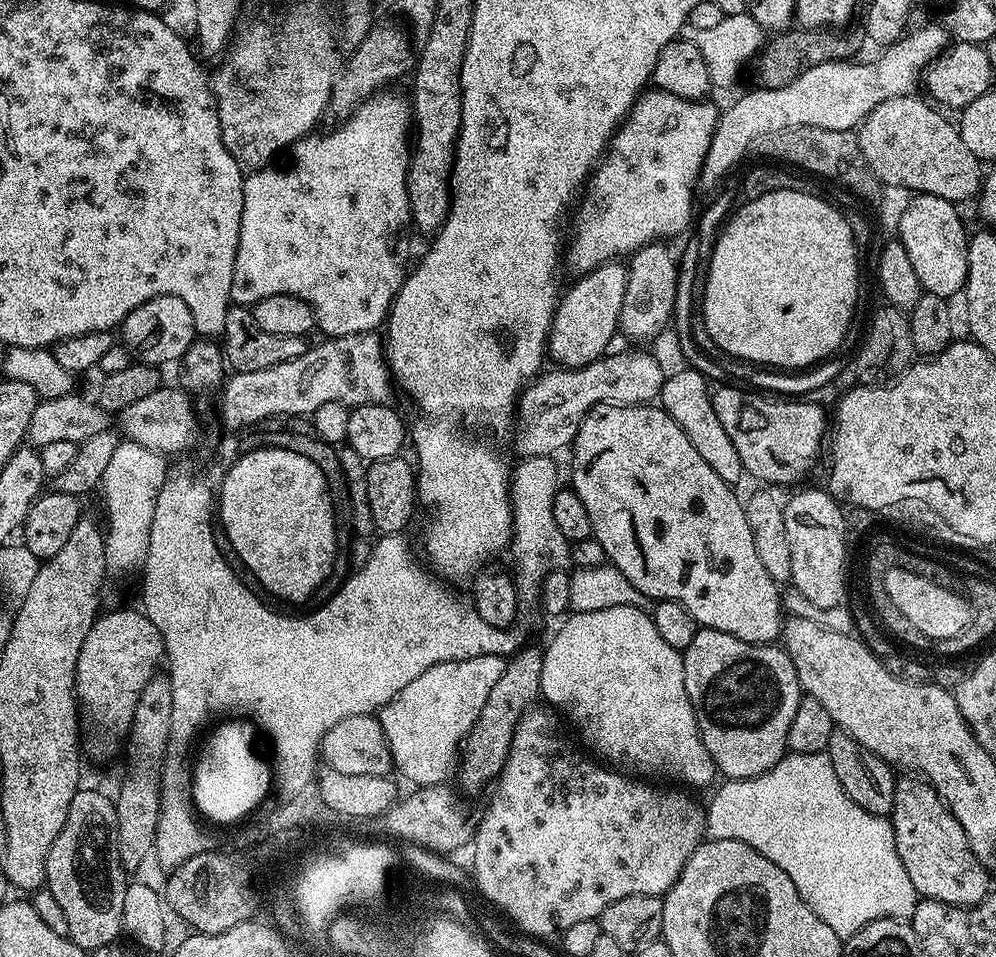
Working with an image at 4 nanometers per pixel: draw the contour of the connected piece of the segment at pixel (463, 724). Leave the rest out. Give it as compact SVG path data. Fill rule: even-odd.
M479 656L454 662L438 662L430 666L430 670L418 674L418 678L414 678L414 682L406 686L406 690L402 690L387 706L381 708L378 719L390 746L395 771L400 771L406 779L413 780L413 785L416 786L445 783L449 779L447 776L452 771L452 775L457 771L458 753L468 739L468 733L472 731L482 706L486 706L490 690L494 690L494 684L498 682L498 678L502 678L505 663L505 657L502 656Z

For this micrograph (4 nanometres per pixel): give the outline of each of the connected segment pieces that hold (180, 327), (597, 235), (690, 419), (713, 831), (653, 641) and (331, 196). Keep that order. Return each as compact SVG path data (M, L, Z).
M159 296L150 302L142 302L138 310L129 314L118 329L118 336L139 363L165 366L171 360L179 361L197 339L196 323L190 314L190 306L186 306L182 298Z
M648 90L637 99L636 105L632 107L631 112L624 118L623 124L620 125L617 133L612 138L612 143L608 146L608 151L604 153L601 161L596 166L596 171L590 177L590 183L587 185L586 191L583 193L582 199L579 201L580 213L576 216L576 233L572 236L572 241L566 244L566 264L576 271L576 274L585 272L593 272L600 264L619 261L621 258L631 257L632 253L638 251L639 248L645 248L648 244L657 242L671 241L671 236L676 236L688 223L692 220L692 199L698 193L698 181L700 171L704 165L706 152L710 150L710 144L714 138L716 130L716 121L718 119L718 108L708 104L707 99L703 100L687 100L686 98L678 98L669 92L659 90Z
M687 366L680 374L665 379L658 404L665 412L669 412L674 422L678 422L678 426L682 426L686 438L690 438L694 450L702 454L702 459L708 463L710 470L714 470L714 474L718 474L722 482L736 486L739 485L739 480L745 479L746 476L742 458L738 458L738 450L733 440L726 435L722 422L718 422L718 414L714 414L713 389L708 388L708 383L709 381L701 372L696 372Z
M827 752L785 754L768 772L745 780L724 780L721 785L721 788L713 794L712 801L706 804L704 830L707 839L741 840L746 842L746 846L758 850L758 854L770 858L770 862L774 862L774 866L778 866L778 870L782 870L786 874L786 878L790 878L790 882L794 882L794 890L798 890L798 894L806 902L806 906L810 906L810 910L814 910L814 914L818 914L818 918L822 918L822 922L826 922L826 926L830 926L830 930L834 930L834 934L838 934L841 938L853 936L855 932L862 930L875 920L911 921L918 897L914 890L914 882L910 882L910 874L906 874L906 866L902 866L902 858L898 858L891 819L875 816L862 810L862 806L858 806L858 802L854 802L850 798L850 794L846 794L846 790L842 790L842 782L838 782L838 778L834 774L834 766L830 762Z
M610 606L606 610L594 610L593 612L572 612L563 621L564 625L552 636L548 645L543 645L542 651L542 682L540 683L541 697L553 709L561 708L570 719L576 723L580 736L597 752L605 765L619 770L624 774L631 774L636 778L655 778L660 782L673 780L673 785L683 786L685 789L704 788L712 779L717 779L716 763L710 758L710 750L702 742L702 734L698 730L698 722L694 718L694 706L690 706L690 694L686 694L686 674L684 673L684 658L681 649L669 646L658 634L658 626L654 626L651 615L634 606Z
M381 90L371 96L362 106L354 110L347 120L337 123L333 132L325 136L309 134L296 141L287 153L288 165L283 168L279 162L272 162L267 167L253 171L244 177L244 197L242 198L242 218L238 234L238 254L234 262L234 282L230 282L232 304L251 306L262 298L274 298L274 294L290 294L302 298L316 311L316 328L324 331L325 337L345 336L359 332L376 332L387 321L398 290L404 285L408 264L408 240L404 235L412 224L412 211L408 201L408 162L410 159L410 125L414 117L409 101L404 100L396 90Z

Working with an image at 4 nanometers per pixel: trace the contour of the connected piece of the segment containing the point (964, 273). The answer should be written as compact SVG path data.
M917 195L909 199L906 214L898 229L900 244L906 246L914 274L918 274L921 289L929 296L952 298L968 282L968 241L964 220L955 203L941 196Z

